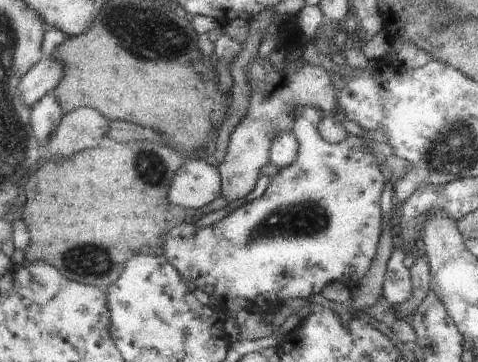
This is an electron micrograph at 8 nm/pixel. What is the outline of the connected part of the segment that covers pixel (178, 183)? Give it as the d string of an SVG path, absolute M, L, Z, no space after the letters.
M193 157L185 161L177 171L176 177L173 177L169 199L172 205L183 207L188 211L203 209L205 205L213 203L217 197L221 196L221 193L223 193L223 179L218 167L206 163L202 158Z

